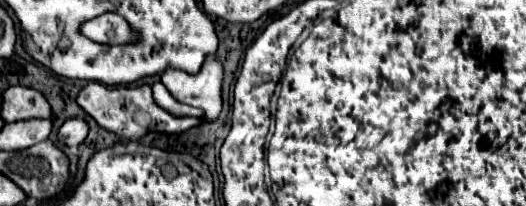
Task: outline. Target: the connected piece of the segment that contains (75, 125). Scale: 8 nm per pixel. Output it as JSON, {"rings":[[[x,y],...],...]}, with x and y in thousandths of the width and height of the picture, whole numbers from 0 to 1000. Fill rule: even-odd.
{"rings":[[[129,578],[110,626],[110,675],[129,714],[148,714],[167,655],[167,607],[156,578]]]}

